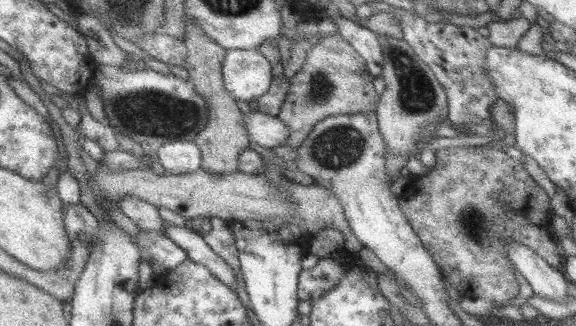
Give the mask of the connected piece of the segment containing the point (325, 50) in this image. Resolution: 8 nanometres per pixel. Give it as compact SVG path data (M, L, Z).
M338 32L332 34L325 34L325 36L321 39L314 41L314 45L312 46L312 48L309 49L302 68L294 75L294 77L290 81L287 96L285 97L284 103L280 108L280 114L278 115L278 118L283 120L286 126L290 128L290 137L288 138L288 141L285 143L285 145L296 148L300 148L306 143L309 134L314 129L314 126L318 123L321 123L324 120L328 119L335 119L339 114L368 114L369 112L374 111L378 107L378 102L380 101L380 94L375 90L374 87L375 77L368 71L366 60L357 51L355 51L355 48L351 46L350 42L347 42L347 40L345 40L345 38L343 38L343 36L341 36Z

